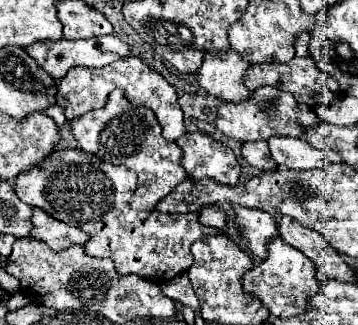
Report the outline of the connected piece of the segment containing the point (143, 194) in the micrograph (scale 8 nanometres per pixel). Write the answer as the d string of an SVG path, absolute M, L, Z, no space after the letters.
M113 91L105 107L73 119L71 129L83 151L93 153L113 165L125 165L137 173L139 183L131 207L141 219L145 219L165 195L169 195L181 181L187 179L185 169L181 167L181 149L173 141L163 139L161 125L153 111L143 107L133 109L121 91Z

